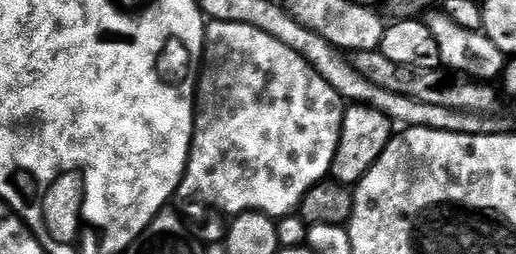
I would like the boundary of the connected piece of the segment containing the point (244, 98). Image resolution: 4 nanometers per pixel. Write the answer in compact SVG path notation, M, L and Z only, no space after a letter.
M223 20L207 23L206 50L196 80L194 141L181 195L195 192L211 209L230 218L244 212L263 212L275 218L297 213L302 199L330 176L345 113L340 93L292 46L284 46L256 26Z

